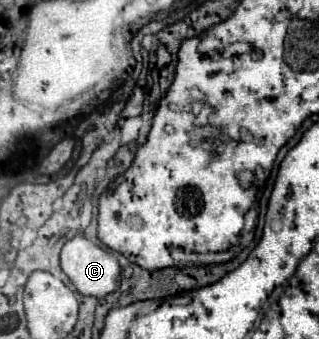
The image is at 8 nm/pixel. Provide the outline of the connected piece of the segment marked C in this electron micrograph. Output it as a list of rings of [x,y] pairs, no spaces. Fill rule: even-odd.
[[[75,236],[69,242],[65,242],[65,246],[61,248],[61,270],[69,276],[69,280],[75,284],[77,292],[83,296],[103,298],[107,294],[115,292],[121,282],[119,262],[109,252],[105,252],[103,248],[99,248],[91,240],[87,240],[85,236]]]

